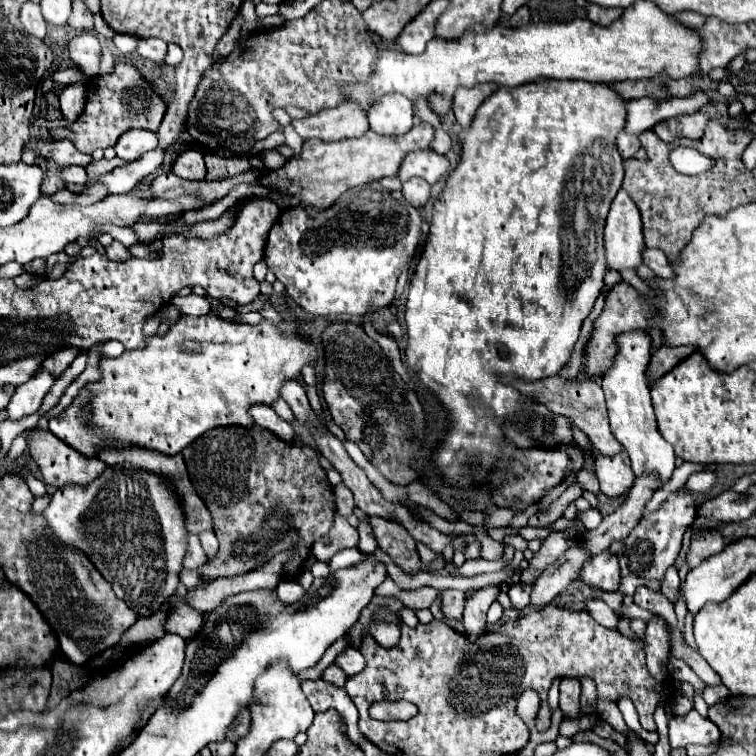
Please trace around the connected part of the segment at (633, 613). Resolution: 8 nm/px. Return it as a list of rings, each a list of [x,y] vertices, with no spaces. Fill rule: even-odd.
[[[622,603],[622,606],[620,607],[620,612],[622,612],[622,615],[624,617],[633,617],[633,618],[640,618],[642,620],[645,619],[645,621],[649,621],[654,616],[653,613],[650,611],[641,609],[636,604],[632,603],[630,606],[624,605]]]

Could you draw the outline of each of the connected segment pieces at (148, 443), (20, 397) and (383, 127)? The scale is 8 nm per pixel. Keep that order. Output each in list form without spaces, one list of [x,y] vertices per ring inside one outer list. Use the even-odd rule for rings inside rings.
[[[212,314],[202,318],[180,318],[164,336],[146,338],[146,346],[142,350],[126,350],[118,358],[102,356],[102,378],[98,382],[88,382],[64,412],[50,418],[50,430],[80,454],[96,458],[106,446],[122,448],[130,444],[158,450],[162,454],[178,454],[210,428],[228,424],[250,426],[252,418],[248,416],[248,408],[252,404],[270,406],[280,396],[282,382],[296,380],[304,364],[314,366],[316,350],[306,340],[300,340],[296,332],[298,328],[300,322],[296,322],[290,314],[282,316],[280,328],[274,328],[268,320],[262,320],[258,326],[248,326],[242,322],[228,322]],[[86,404],[90,406],[90,414],[82,416]]]
[[[38,368],[38,372],[24,384],[20,384],[8,404],[8,418],[18,420],[22,416],[34,414],[40,410],[44,396],[52,390],[54,386],[54,376],[46,368]]]
[[[384,94],[368,112],[370,128],[384,136],[406,134],[412,128],[412,102],[404,94]]]

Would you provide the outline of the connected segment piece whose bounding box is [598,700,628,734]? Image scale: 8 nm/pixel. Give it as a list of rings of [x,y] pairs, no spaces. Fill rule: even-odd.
[[[600,700],[600,702],[598,702],[598,714],[600,714],[602,720],[606,720],[614,730],[626,734],[628,726],[626,726],[626,722],[622,720],[622,714],[620,714],[616,702],[608,702],[608,700],[604,702],[604,700]]]

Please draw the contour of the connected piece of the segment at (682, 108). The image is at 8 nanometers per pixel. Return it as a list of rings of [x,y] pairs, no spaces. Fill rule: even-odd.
[[[694,92],[688,98],[670,98],[664,102],[658,102],[654,98],[638,98],[626,102],[626,126],[624,130],[628,134],[642,134],[646,130],[652,130],[654,124],[680,116],[680,114],[694,114],[702,110],[710,98],[704,92]]]

